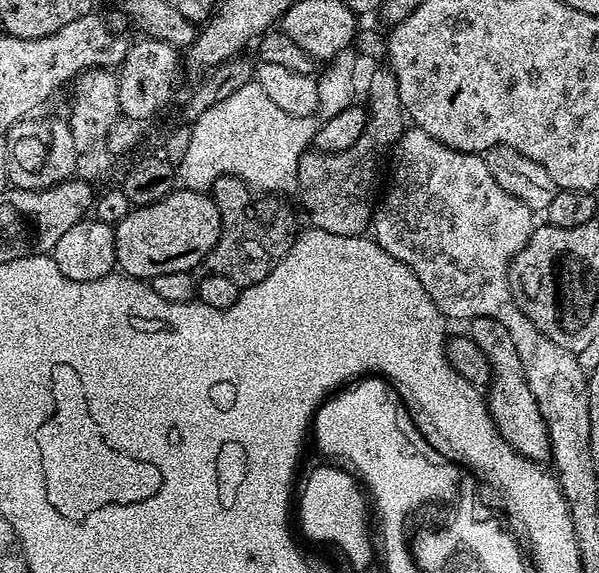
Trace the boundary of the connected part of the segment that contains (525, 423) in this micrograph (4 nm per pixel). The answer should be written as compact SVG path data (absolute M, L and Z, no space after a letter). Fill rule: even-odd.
M493 318L471 319L470 336L482 352L486 352L486 360L492 369L492 380L486 387L488 411L498 428L500 435L516 449L523 458L531 462L544 464L549 461L552 452L552 441L546 428L546 420L542 420L542 412L538 408L538 400L534 392L530 392L530 384L526 384L526 376L522 368L522 360L518 360L518 348L514 348L514 340L510 340L510 332L498 320Z

